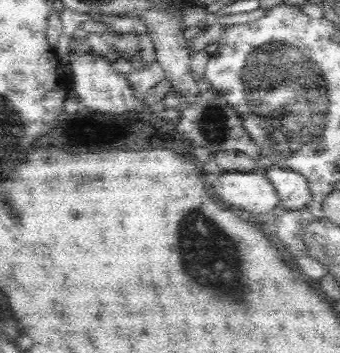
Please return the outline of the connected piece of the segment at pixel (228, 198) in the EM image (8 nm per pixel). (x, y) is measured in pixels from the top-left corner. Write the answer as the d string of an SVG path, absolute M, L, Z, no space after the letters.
M261 170L253 172L223 171L213 180L207 178L210 194L215 194L225 206L233 206L248 213L267 214L277 206L277 193Z

